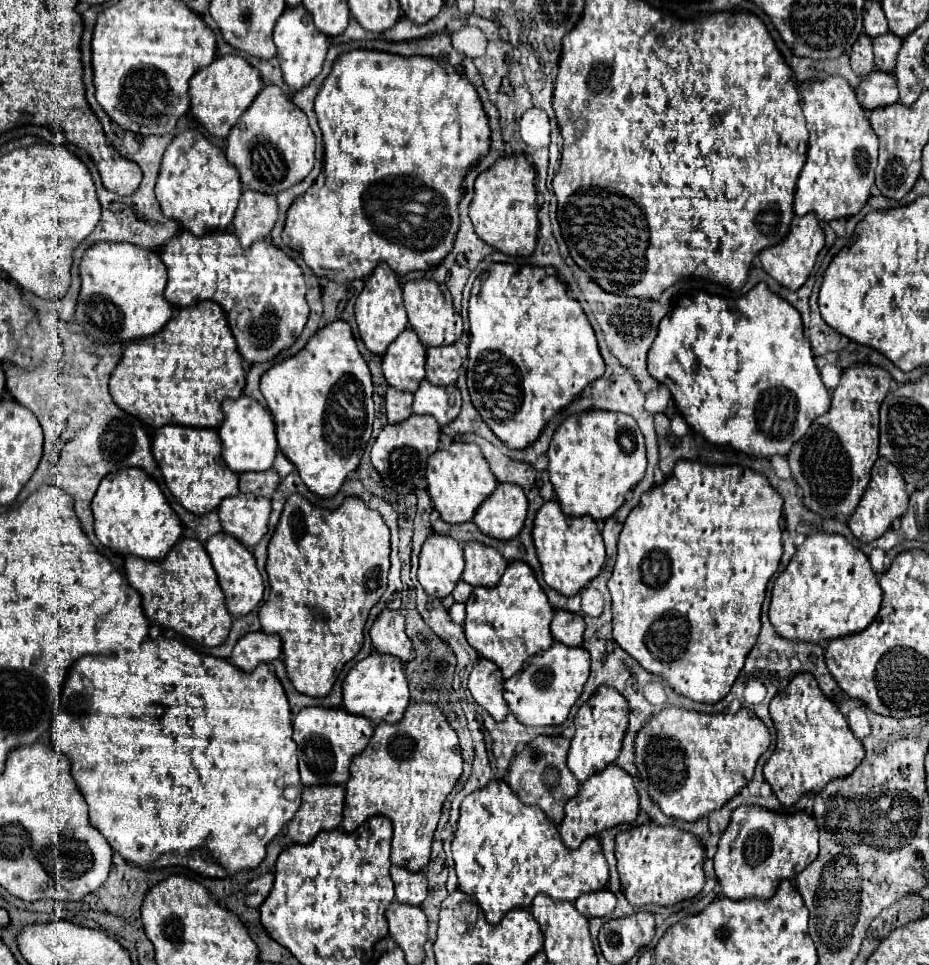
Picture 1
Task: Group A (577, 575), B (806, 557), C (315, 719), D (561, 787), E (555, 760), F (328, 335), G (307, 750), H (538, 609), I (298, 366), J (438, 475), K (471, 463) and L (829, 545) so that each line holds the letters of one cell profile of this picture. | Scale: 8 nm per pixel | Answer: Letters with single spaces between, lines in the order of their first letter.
A
B L
C G
D E
F I
H
J K

